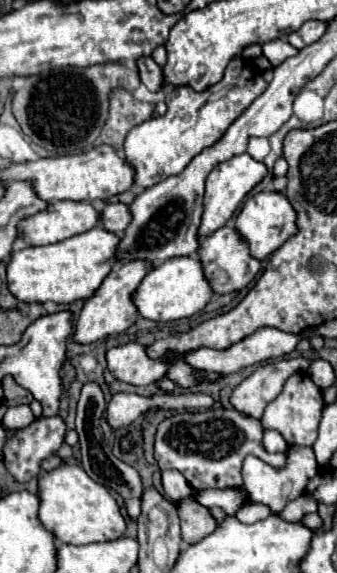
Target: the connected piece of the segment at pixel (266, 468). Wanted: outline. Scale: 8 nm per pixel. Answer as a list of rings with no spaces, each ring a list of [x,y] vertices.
[[[290,447],[288,449],[288,461],[286,467],[270,467],[268,463],[262,463],[258,457],[248,455],[242,469],[242,491],[246,491],[248,503],[262,503],[266,505],[274,515],[278,515],[290,501],[298,499],[306,491],[306,483],[318,473],[318,463],[314,459],[312,447]]]

